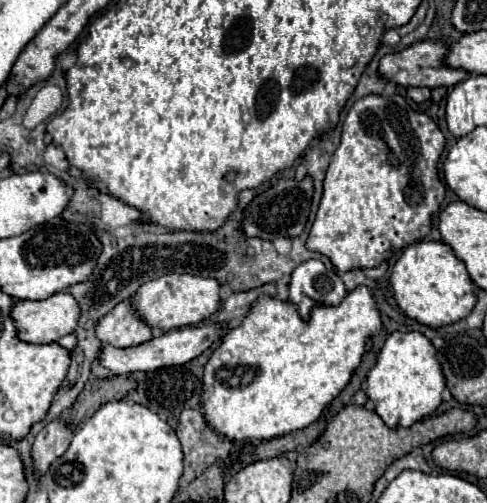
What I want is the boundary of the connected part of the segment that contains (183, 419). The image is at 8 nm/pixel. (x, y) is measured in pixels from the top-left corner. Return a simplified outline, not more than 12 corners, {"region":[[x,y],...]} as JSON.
{"region":[[184,410],[176,436],[184,452],[182,480],[192,482],[230,442],[214,436],[202,412]]}

